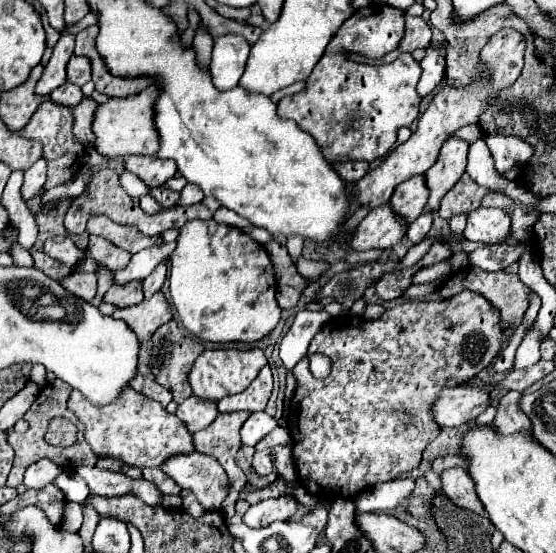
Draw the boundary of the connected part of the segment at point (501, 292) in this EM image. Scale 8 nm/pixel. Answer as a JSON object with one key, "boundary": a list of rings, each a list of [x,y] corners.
{"boundary":[[[467,267],[463,271],[457,271],[453,273],[445,285],[441,285],[437,291],[441,297],[453,297],[457,293],[461,293],[463,289],[471,289],[471,291],[477,291],[481,293],[487,301],[491,301],[493,307],[497,307],[501,311],[501,321],[503,321],[503,327],[509,329],[513,325],[519,325],[527,307],[529,307],[529,297],[531,297],[531,289],[519,279],[519,275],[515,273],[505,273],[505,271],[497,271],[497,273],[491,273],[491,271],[483,271],[479,267]]]}

